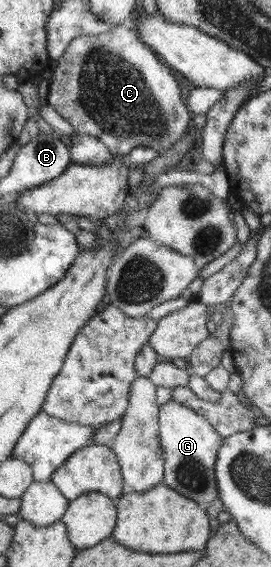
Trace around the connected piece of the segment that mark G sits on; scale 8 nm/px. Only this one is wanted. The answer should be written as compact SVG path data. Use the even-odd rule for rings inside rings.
M170 398L159 404L159 438L165 461L162 483L175 489L180 495L193 499L212 517L212 529L216 529L216 513L224 509L218 497L214 464L222 436L204 419L202 415Z

